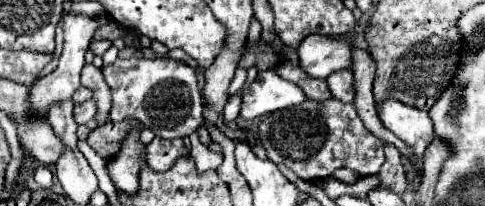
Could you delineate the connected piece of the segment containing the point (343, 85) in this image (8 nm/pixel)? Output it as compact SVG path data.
M337 70L327 78L331 94L341 102L353 102L353 74L349 70Z

